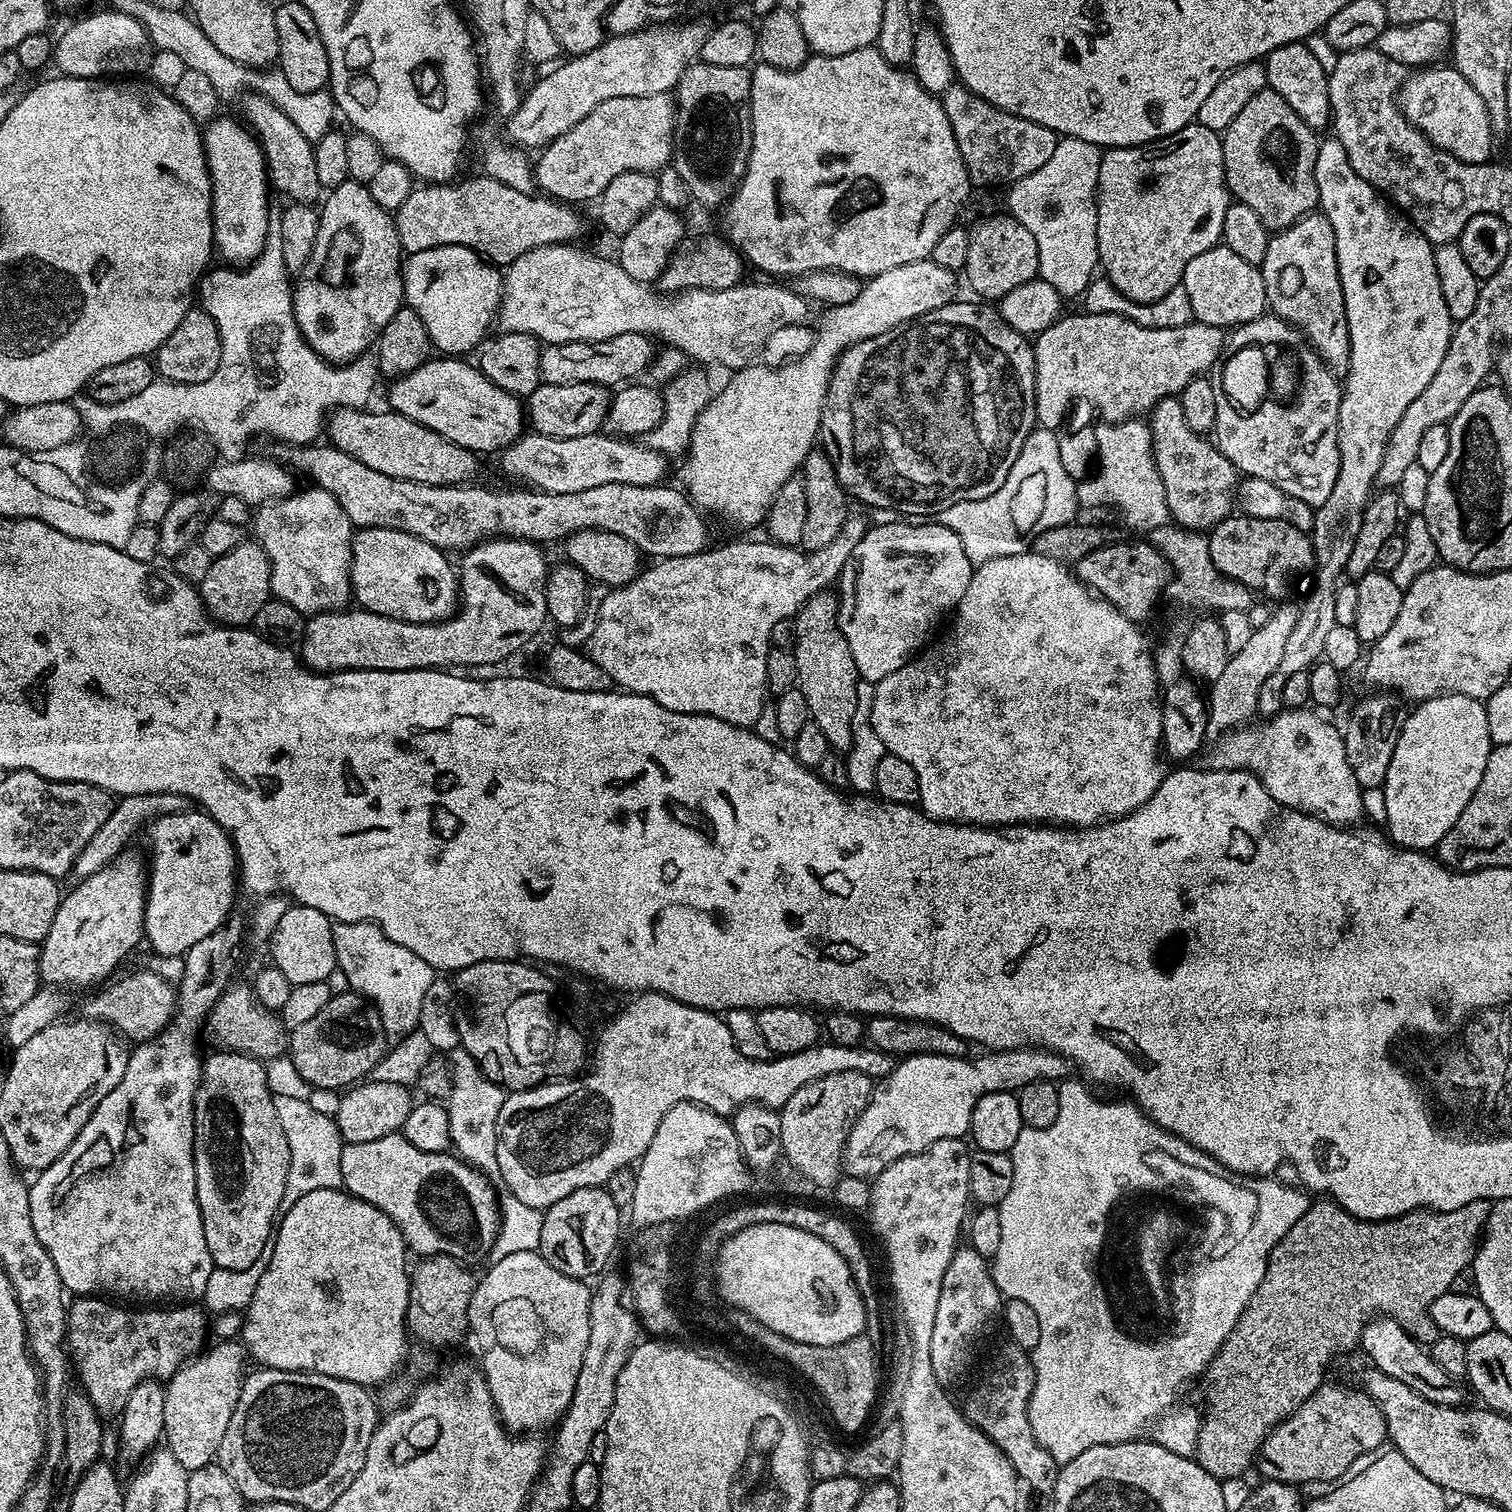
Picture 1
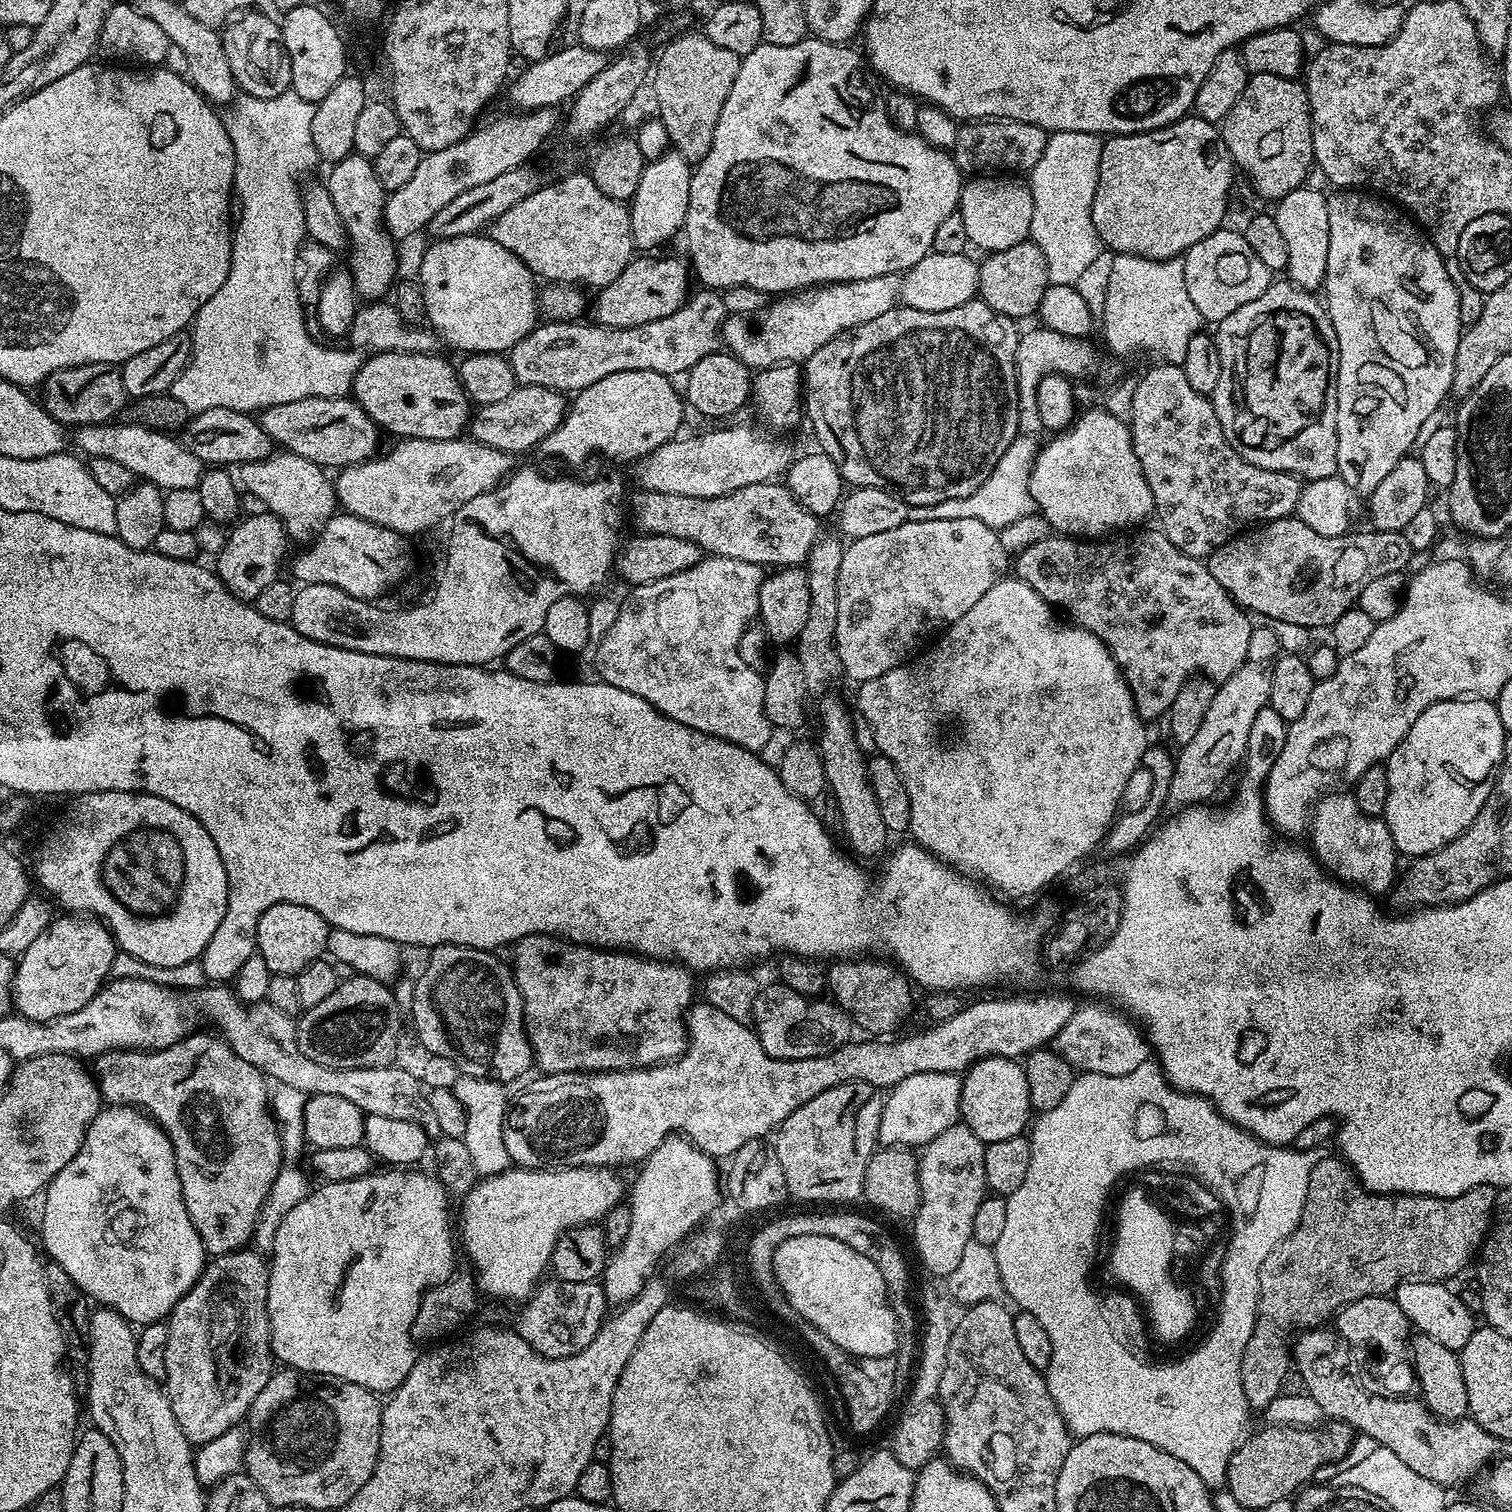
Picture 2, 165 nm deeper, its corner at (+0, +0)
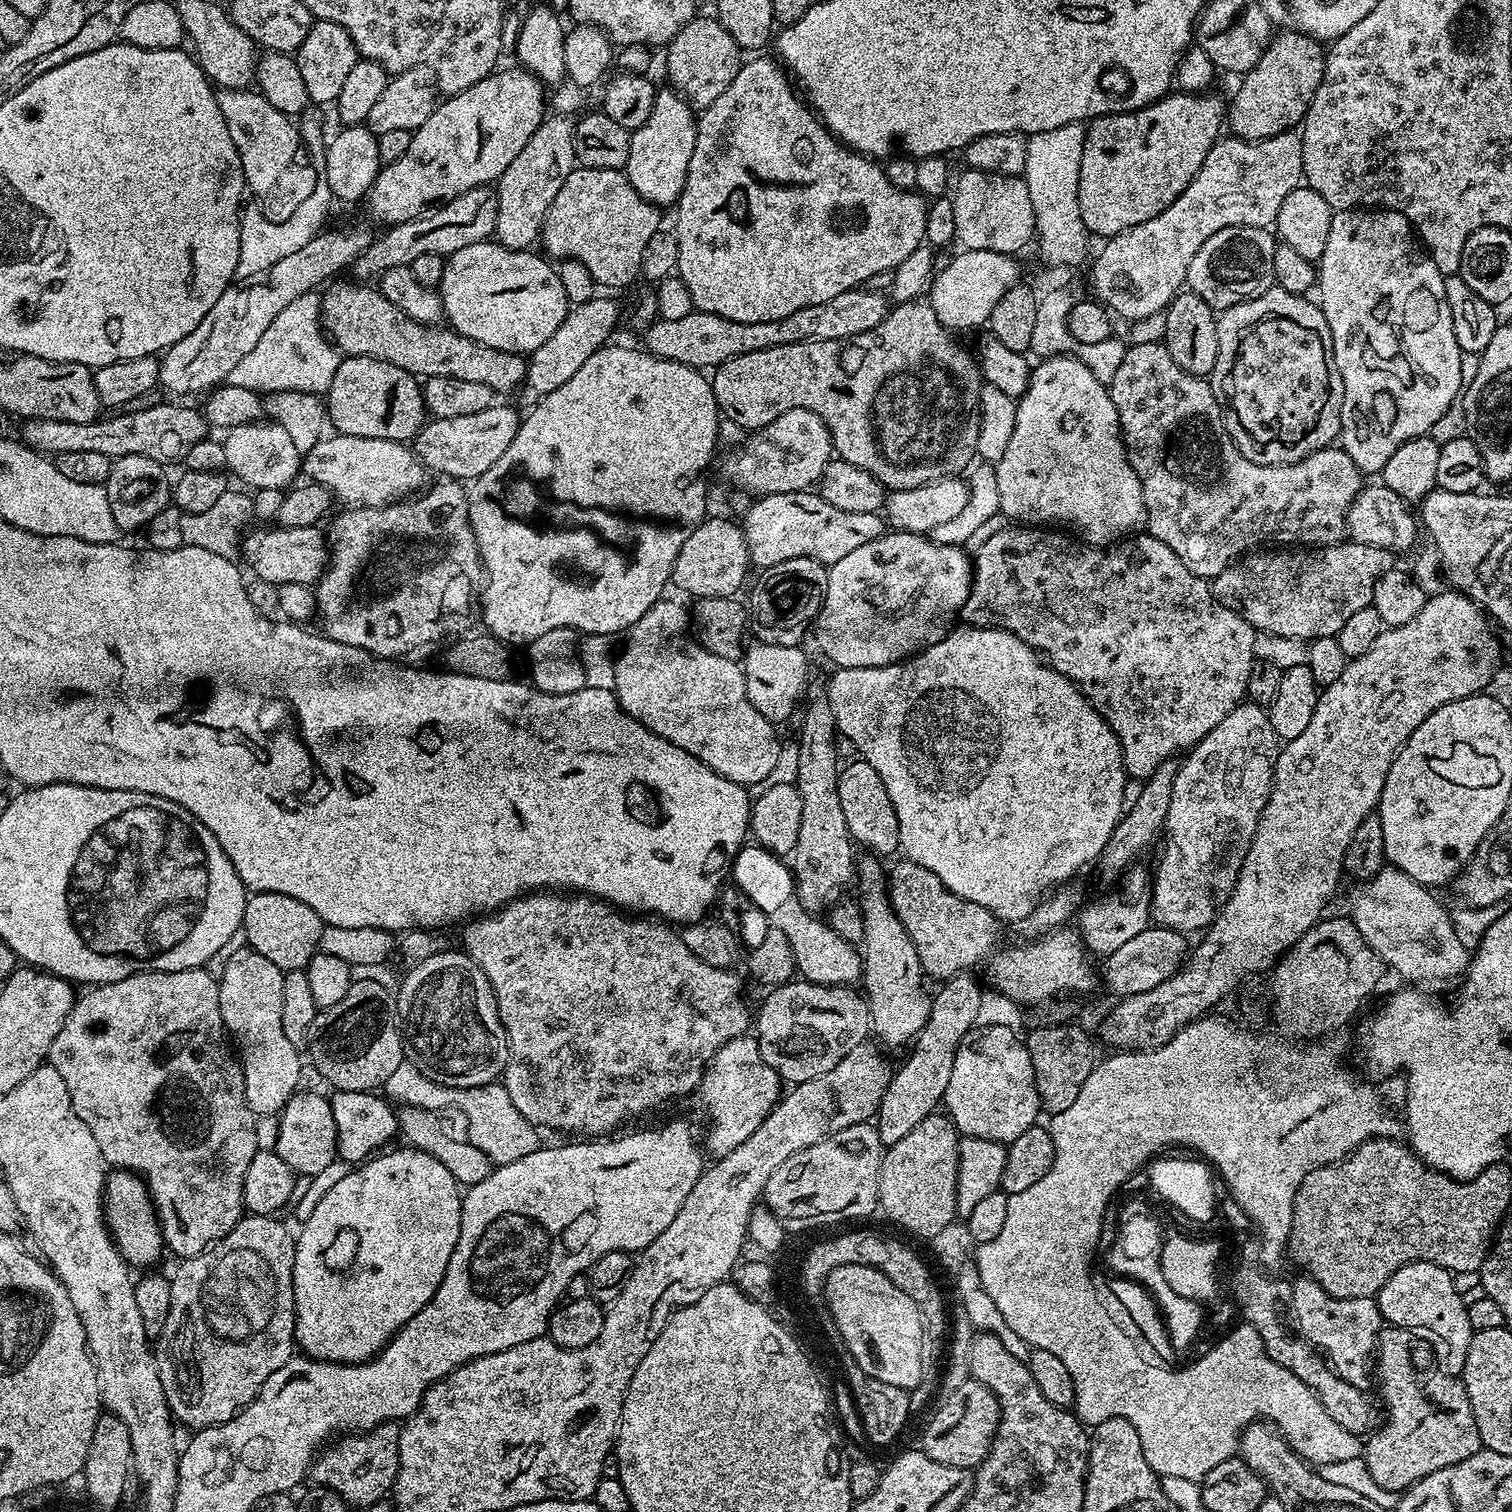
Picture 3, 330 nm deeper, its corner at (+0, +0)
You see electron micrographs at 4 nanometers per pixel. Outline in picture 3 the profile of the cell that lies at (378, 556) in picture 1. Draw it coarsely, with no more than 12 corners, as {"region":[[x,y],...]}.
{"region":[[260,526],[243,537],[251,575],[315,585],[327,567],[319,527]]}

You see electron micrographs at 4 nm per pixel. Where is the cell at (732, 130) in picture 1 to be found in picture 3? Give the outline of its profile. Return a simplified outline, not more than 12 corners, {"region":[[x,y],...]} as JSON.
{"region":[[715,15],[668,45],[668,80],[703,110],[734,82],[742,50]]}

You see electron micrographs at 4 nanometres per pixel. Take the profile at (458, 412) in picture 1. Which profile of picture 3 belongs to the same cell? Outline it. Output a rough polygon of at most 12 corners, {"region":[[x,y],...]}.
{"region":[[344,356],[326,393],[341,436],[411,441],[421,381]]}

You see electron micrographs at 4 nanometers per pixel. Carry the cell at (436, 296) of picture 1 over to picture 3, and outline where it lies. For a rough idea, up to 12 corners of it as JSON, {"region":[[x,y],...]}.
{"region":[[487,239],[438,289],[466,338],[521,354],[562,326],[556,268]]}

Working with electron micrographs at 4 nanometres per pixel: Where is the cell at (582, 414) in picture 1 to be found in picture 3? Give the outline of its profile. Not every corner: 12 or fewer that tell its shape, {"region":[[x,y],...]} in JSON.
{"region":[[500,402],[432,418],[414,437],[429,473],[472,482],[502,458],[521,413]]}

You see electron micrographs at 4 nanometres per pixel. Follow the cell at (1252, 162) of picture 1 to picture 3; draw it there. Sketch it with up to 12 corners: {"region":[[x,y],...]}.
{"region":[[1280,30],[1226,108],[1231,135],[1266,140],[1301,123],[1326,48]]}

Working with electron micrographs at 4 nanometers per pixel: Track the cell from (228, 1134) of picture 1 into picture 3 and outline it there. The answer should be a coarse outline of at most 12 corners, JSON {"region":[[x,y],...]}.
{"region":[[207,967],[87,989],[47,1063],[187,1258],[258,1117]]}

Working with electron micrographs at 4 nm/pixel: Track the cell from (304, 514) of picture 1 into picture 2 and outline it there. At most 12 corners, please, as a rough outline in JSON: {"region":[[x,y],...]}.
{"region":[[283,450],[238,468],[293,541],[337,511],[329,473]]}

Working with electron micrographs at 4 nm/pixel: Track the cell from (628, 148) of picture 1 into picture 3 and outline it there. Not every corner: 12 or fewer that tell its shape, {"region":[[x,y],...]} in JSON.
{"region":[[466,190],[383,229],[360,282],[422,254],[453,256],[496,230],[496,190]]}

